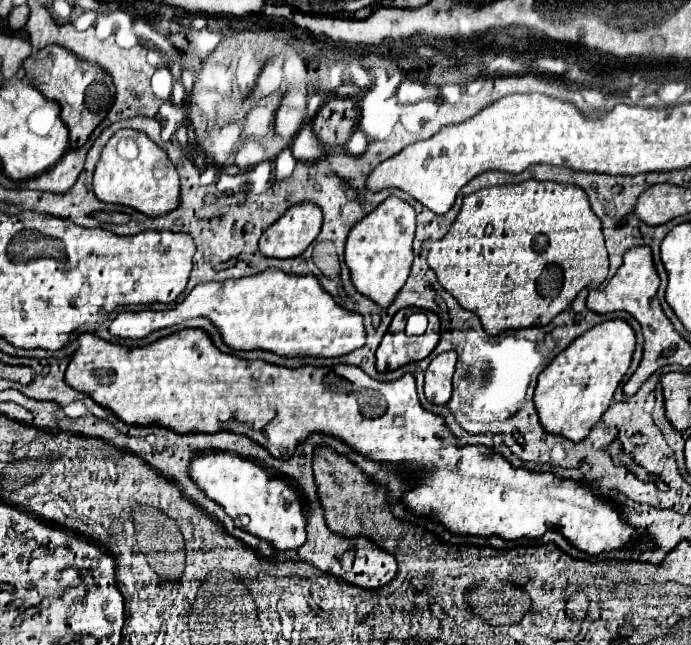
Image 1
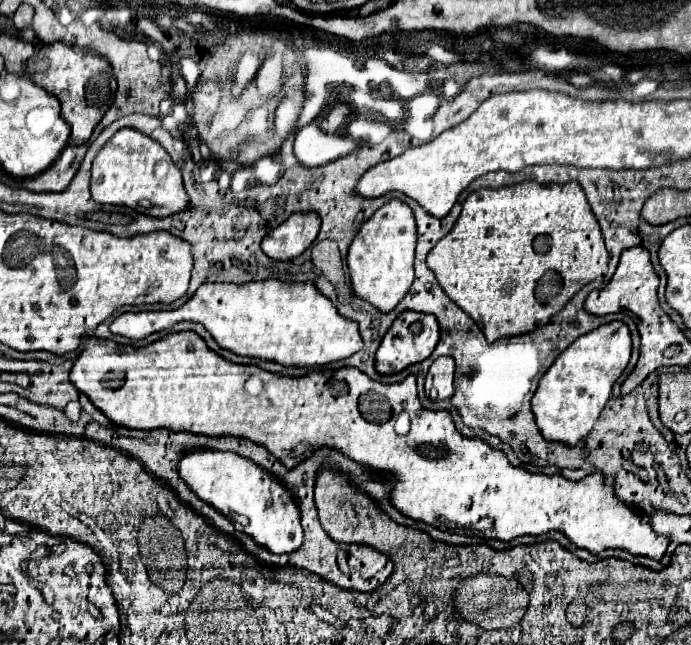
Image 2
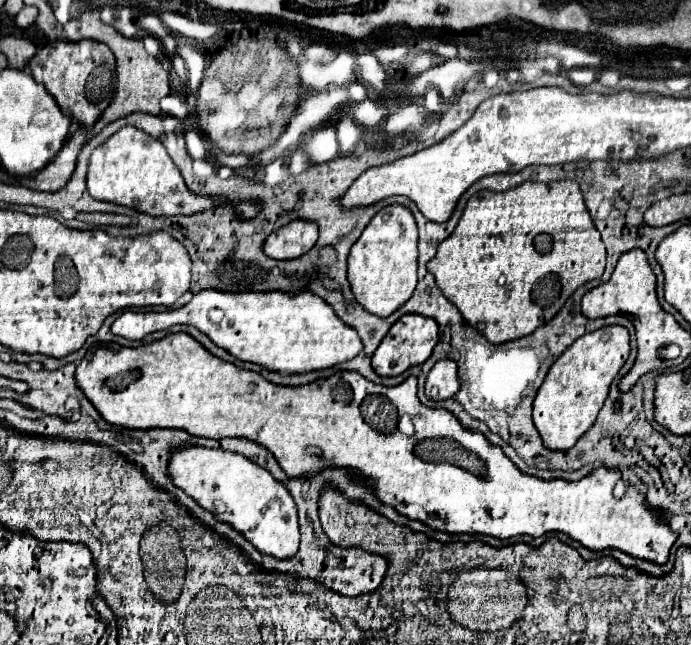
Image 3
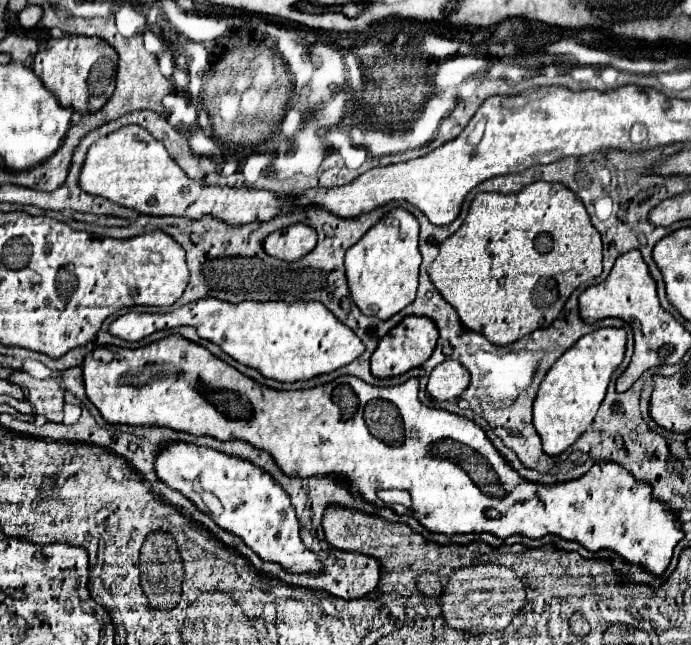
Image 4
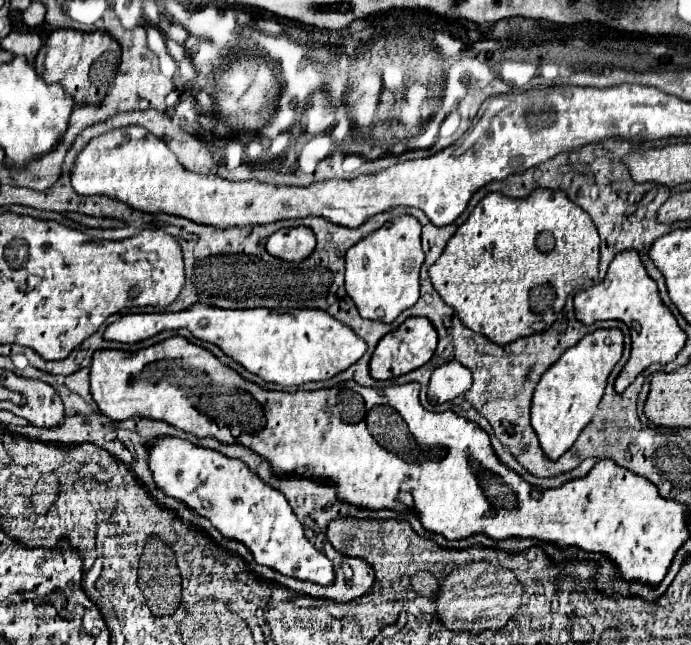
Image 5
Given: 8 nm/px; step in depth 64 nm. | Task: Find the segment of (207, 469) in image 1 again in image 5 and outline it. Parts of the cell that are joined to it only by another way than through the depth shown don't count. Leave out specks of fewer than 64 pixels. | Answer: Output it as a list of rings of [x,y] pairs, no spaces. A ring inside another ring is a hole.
[[[160,438],[150,448],[150,462],[148,464],[150,464],[152,476],[154,476],[154,482],[158,488],[162,488],[168,496],[172,496],[176,500],[182,500],[192,510],[196,510],[200,516],[206,516],[220,532],[224,532],[224,536],[228,536],[232,540],[240,540],[248,550],[252,550],[252,556],[258,564],[270,566],[284,576],[312,580],[318,584],[330,584],[330,580],[334,578],[330,560],[306,540],[304,528],[298,522],[296,514],[292,512],[284,494],[280,490],[272,488],[270,484],[266,484],[242,460],[228,458],[216,450],[200,448],[200,446],[196,446],[188,440],[182,440],[182,438]],[[204,500],[208,500],[212,504],[210,510],[204,508]]]

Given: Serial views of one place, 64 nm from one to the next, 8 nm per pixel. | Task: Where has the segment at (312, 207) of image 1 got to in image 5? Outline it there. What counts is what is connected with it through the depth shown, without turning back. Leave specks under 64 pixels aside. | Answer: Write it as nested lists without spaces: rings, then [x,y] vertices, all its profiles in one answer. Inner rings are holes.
[[[306,226],[282,228],[274,232],[266,242],[268,254],[288,262],[300,262],[308,258],[314,252],[314,248],[316,248],[316,236]]]

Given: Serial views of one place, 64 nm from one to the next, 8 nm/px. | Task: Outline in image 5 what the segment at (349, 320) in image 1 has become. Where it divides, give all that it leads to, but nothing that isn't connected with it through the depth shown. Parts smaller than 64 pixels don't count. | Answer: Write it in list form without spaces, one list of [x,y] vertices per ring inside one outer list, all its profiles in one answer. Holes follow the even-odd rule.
[[[192,304],[180,312],[124,314],[106,328],[104,338],[134,344],[162,330],[178,328],[188,328],[198,340],[216,344],[226,356],[242,364],[248,372],[254,372],[262,380],[276,382],[280,386],[332,378],[334,374],[352,366],[366,352],[366,342],[362,338],[358,338],[346,324],[338,322],[320,308],[278,312],[270,308],[224,310],[206,304]]]

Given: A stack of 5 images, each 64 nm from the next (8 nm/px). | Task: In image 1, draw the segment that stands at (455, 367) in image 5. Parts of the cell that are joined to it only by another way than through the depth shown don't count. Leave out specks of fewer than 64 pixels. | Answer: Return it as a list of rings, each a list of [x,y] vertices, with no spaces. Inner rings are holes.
[[[448,350],[438,354],[428,370],[426,370],[426,384],[424,384],[424,392],[428,402],[432,404],[446,404],[450,400],[452,394],[452,374],[454,374],[454,366],[456,366],[456,352]]]

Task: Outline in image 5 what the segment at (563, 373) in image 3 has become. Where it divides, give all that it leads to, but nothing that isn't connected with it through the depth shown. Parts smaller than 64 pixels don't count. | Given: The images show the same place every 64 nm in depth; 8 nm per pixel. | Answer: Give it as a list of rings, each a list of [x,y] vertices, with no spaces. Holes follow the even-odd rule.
[[[618,328],[610,330],[596,330],[558,358],[544,376],[540,378],[534,398],[532,398],[532,410],[530,410],[530,424],[534,432],[538,434],[542,452],[550,460],[558,460],[580,436],[580,432],[588,426],[592,416],[596,414],[596,408],[602,400],[606,380],[612,372],[612,368],[622,358],[624,348],[624,334]]]

